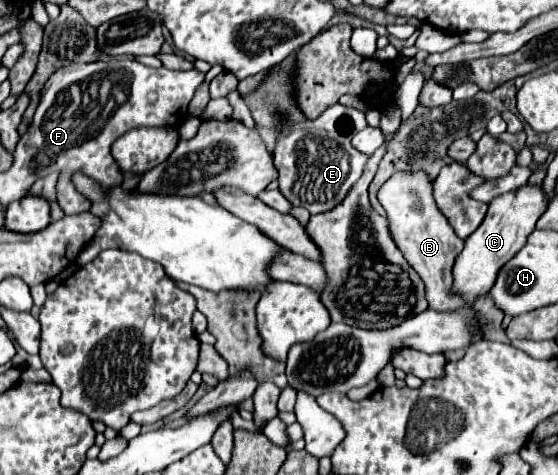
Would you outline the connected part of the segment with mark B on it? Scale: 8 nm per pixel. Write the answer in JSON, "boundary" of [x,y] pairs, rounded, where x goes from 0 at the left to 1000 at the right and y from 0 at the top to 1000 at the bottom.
{"boundary":[[[760,360],[706,364],[677,402],[677,423],[695,448],[703,495],[720,524],[728,549],[746,566],[763,600],[763,634],[778,655],[817,655],[839,646],[835,634],[810,613],[810,562],[832,507],[814,495],[799,457],[785,444],[774,415],[774,385]]]}

